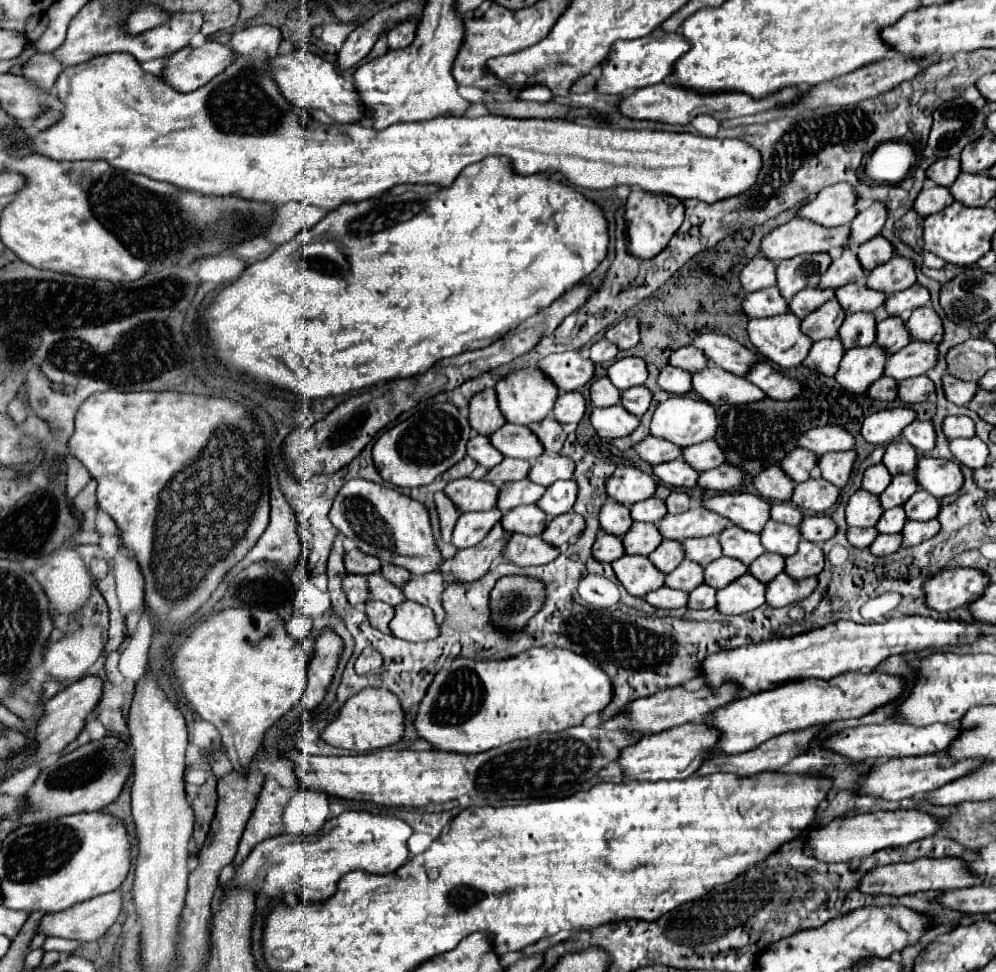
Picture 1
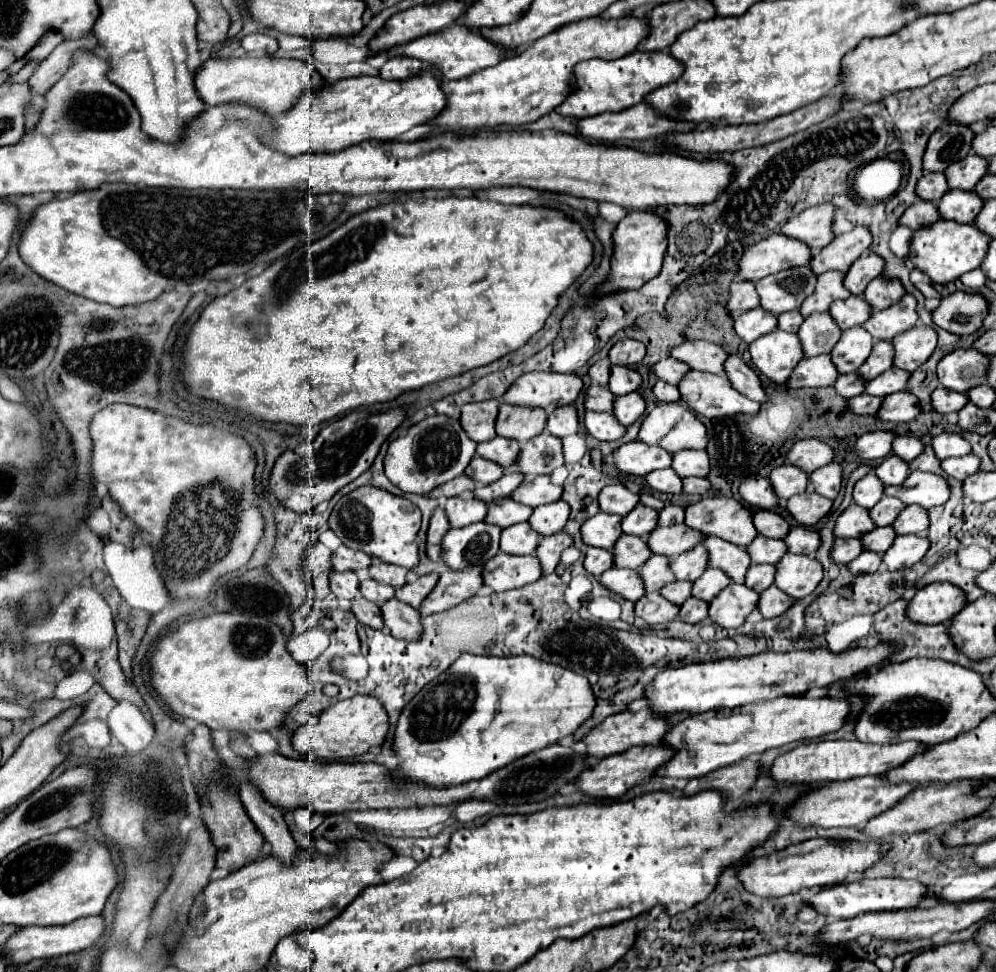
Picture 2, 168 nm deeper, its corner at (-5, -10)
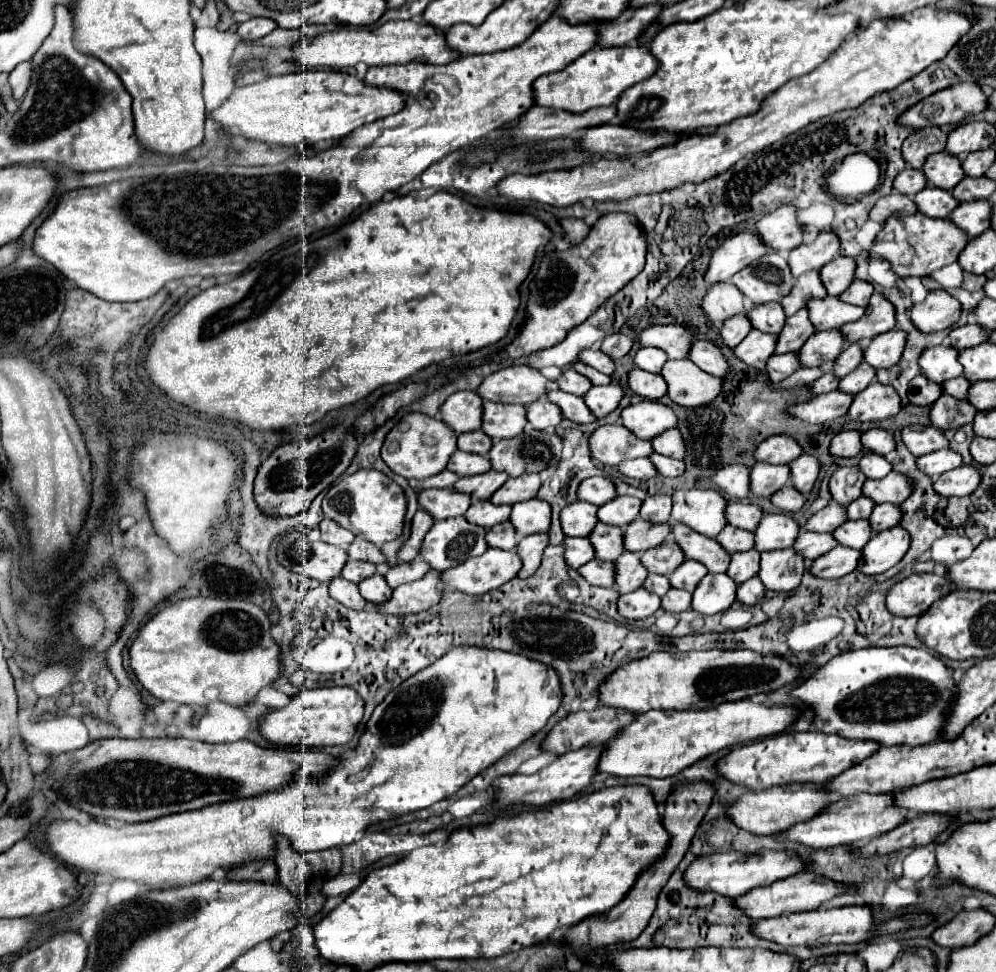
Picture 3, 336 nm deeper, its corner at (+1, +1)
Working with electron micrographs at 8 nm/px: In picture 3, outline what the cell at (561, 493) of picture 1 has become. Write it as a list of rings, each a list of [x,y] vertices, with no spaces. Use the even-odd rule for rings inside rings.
[[[525,500],[523,504],[513,504],[513,512],[509,518],[517,530],[517,534],[527,536],[535,532],[547,532],[551,524],[551,506],[541,500]]]

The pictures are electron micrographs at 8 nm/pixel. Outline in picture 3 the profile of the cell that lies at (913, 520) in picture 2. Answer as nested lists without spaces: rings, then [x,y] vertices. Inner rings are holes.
[[[877,504],[869,522],[875,532],[881,532],[881,530],[899,526],[901,518],[903,518],[903,510],[897,504]]]

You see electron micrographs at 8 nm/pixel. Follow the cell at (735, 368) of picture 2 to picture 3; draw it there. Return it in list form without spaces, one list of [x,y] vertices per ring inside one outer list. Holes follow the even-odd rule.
[[[697,340],[691,348],[689,358],[705,372],[725,378],[731,372],[731,364],[729,360],[723,356],[723,352],[709,340]]]

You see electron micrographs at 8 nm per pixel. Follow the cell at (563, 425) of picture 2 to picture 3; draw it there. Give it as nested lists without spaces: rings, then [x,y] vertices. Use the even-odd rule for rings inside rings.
[[[539,398],[527,406],[527,420],[533,424],[533,428],[547,430],[559,426],[563,416],[561,416],[561,408],[557,408],[547,398]]]

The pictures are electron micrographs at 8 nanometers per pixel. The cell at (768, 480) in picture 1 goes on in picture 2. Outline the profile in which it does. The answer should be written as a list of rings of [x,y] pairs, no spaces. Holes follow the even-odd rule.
[[[765,477],[759,479],[745,479],[739,485],[739,495],[741,499],[751,507],[751,509],[773,509],[777,505],[775,493],[771,491],[771,483]]]

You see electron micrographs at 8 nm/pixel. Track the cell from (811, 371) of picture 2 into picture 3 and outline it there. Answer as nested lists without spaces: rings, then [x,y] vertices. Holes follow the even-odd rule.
[[[789,352],[789,354],[773,354],[767,360],[767,368],[765,370],[767,370],[771,382],[779,384],[799,368],[801,368],[801,360],[797,360],[797,352]]]

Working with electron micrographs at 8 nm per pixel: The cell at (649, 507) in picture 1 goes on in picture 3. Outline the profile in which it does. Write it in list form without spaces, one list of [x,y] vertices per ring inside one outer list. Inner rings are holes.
[[[617,496],[611,502],[603,504],[597,512],[599,520],[603,524],[611,524],[611,526],[619,526],[625,528],[625,524],[631,524],[641,510],[641,500],[633,498],[633,496]]]

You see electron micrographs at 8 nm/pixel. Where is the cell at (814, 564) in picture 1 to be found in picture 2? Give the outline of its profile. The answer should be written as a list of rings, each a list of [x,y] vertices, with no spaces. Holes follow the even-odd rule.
[[[785,553],[775,563],[775,585],[793,599],[803,599],[815,591],[823,579],[823,567],[807,555]]]

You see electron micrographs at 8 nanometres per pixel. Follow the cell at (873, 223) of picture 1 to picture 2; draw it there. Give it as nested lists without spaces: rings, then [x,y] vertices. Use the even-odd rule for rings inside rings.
[[[855,227],[853,231],[837,237],[827,247],[813,253],[809,267],[815,275],[821,275],[825,271],[847,271],[855,259],[867,253],[867,247],[871,245],[871,235],[865,227]]]

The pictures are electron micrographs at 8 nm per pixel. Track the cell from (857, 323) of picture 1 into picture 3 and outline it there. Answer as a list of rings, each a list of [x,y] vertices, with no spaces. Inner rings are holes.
[[[841,330],[831,332],[817,332],[813,334],[805,346],[799,350],[799,360],[805,368],[809,366],[821,366],[823,362],[837,360],[839,352],[845,348],[847,340],[841,336]]]

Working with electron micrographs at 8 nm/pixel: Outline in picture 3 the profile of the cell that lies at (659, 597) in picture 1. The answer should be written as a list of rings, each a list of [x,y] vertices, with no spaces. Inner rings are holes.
[[[637,588],[635,592],[621,594],[619,596],[619,614],[629,620],[643,620],[661,610],[661,598],[653,596],[653,592],[647,592],[645,588]]]

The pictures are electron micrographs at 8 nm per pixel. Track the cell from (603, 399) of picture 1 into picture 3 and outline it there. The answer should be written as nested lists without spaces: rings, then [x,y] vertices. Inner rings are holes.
[[[573,368],[565,370],[555,382],[557,382],[557,386],[559,386],[563,392],[577,390],[577,392],[573,392],[575,396],[585,396],[585,392],[589,392],[589,388],[593,386],[593,384],[589,384],[589,380],[585,380],[585,376],[581,376],[579,372],[575,372]]]

